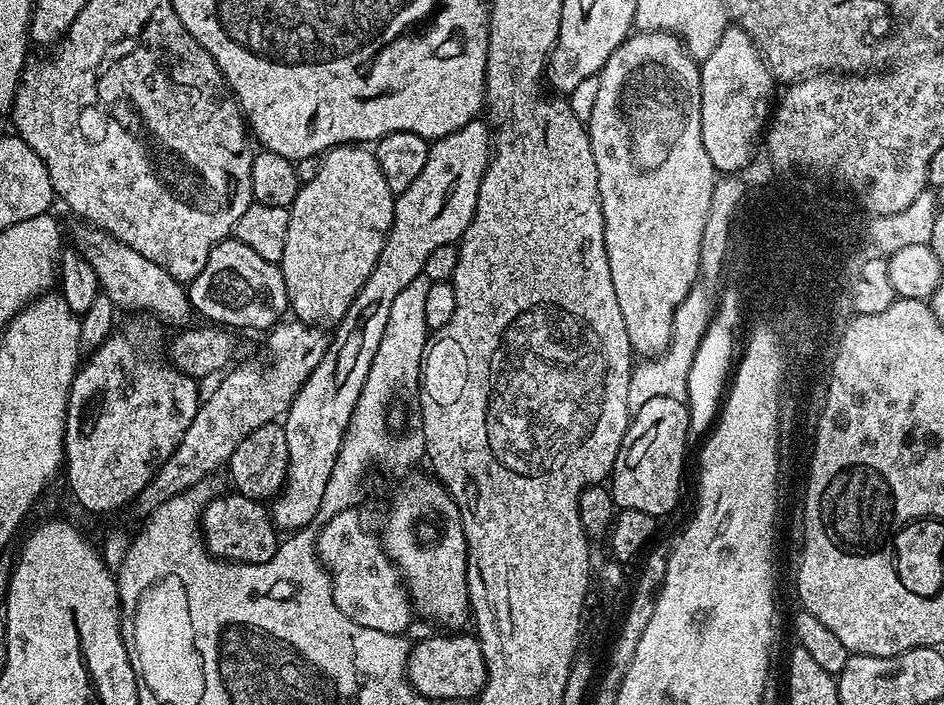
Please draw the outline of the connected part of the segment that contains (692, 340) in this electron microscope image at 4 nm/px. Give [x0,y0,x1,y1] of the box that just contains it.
[626,286,714,414]

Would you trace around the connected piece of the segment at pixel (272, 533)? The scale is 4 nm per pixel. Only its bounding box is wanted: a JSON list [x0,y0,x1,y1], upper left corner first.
[199,494,282,564]

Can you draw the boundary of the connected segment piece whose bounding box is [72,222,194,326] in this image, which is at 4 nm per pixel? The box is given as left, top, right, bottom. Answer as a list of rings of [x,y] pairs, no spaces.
[[[80,222],[77,225],[72,232],[72,240],[76,243],[73,244],[75,251],[80,252],[82,258],[86,258],[86,262],[90,262],[100,283],[101,293],[108,296],[117,309],[129,308],[132,314],[153,312],[158,319],[165,320],[168,324],[178,324],[177,326],[183,325],[182,322],[188,315],[193,315],[194,309],[192,303],[188,301],[185,285],[170,274],[166,274],[166,270],[162,270],[162,266],[158,266],[158,262],[150,262],[150,258],[142,258],[142,254],[138,254],[138,250],[130,250],[130,246],[126,246],[126,242],[114,238],[109,232],[103,232],[101,228],[94,228],[87,222]]]

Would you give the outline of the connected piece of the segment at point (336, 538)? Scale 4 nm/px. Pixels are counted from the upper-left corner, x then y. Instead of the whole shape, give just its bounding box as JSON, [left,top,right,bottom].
[316,507,412,635]

